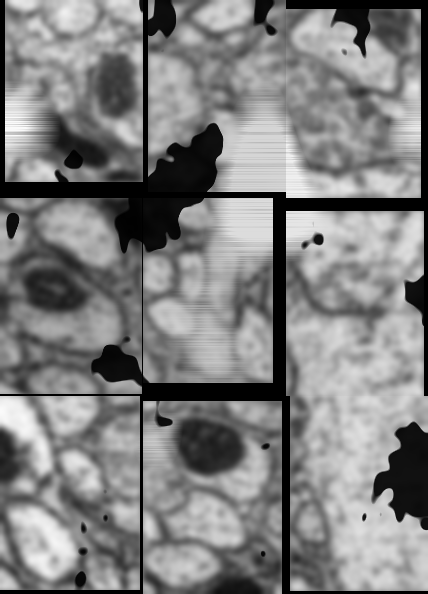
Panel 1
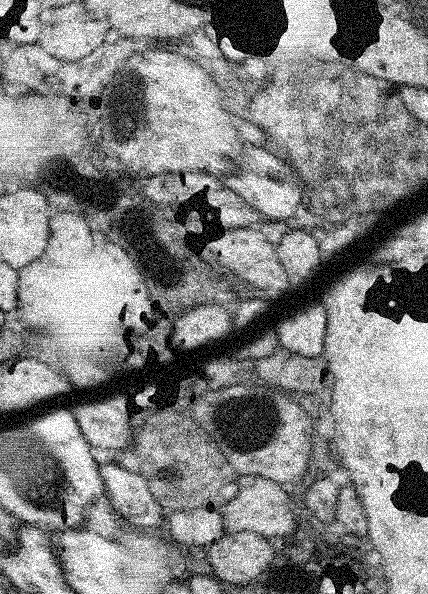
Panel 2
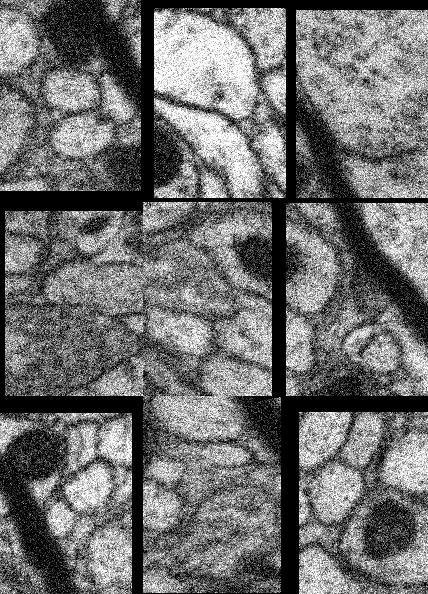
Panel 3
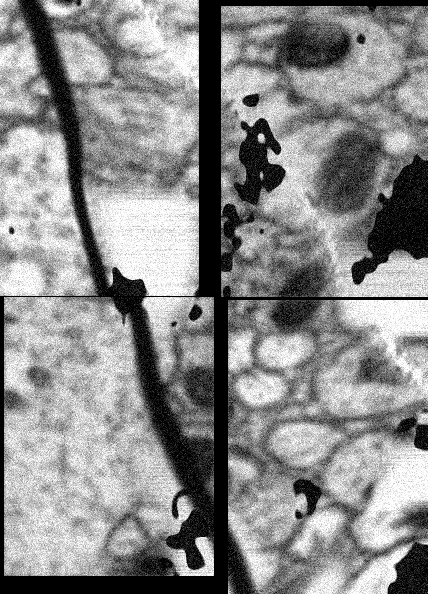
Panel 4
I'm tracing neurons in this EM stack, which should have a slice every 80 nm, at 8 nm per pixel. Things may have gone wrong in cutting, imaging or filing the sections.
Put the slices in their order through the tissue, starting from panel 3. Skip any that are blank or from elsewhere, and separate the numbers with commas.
3, 4, 1, 2

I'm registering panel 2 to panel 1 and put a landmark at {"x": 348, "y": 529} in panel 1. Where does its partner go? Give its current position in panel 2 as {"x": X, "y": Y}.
{"x": 387, "y": 517}

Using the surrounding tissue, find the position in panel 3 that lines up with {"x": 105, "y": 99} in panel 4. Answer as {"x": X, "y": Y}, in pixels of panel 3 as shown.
{"x": 48, "y": 318}

